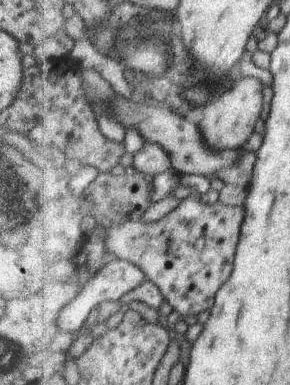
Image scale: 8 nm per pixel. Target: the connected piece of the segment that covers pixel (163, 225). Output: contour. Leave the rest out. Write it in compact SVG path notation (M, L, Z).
M189 196L173 211L170 212L165 218L158 220L157 222L143 222L142 220L137 221L125 221L121 224L110 226L106 230L106 249L109 252L110 257L119 257L121 260L129 263L136 264L146 274L146 278L150 280L154 285L158 287L160 294L168 302L168 304L179 313L182 320L182 316L187 314L201 314L205 310L212 310L213 304L216 298L216 294L219 289L231 278L231 272L233 272L234 258L237 254L238 242L241 237L242 222L246 216L245 209L243 207L230 207L226 204L215 202L213 204L201 204L198 197Z

